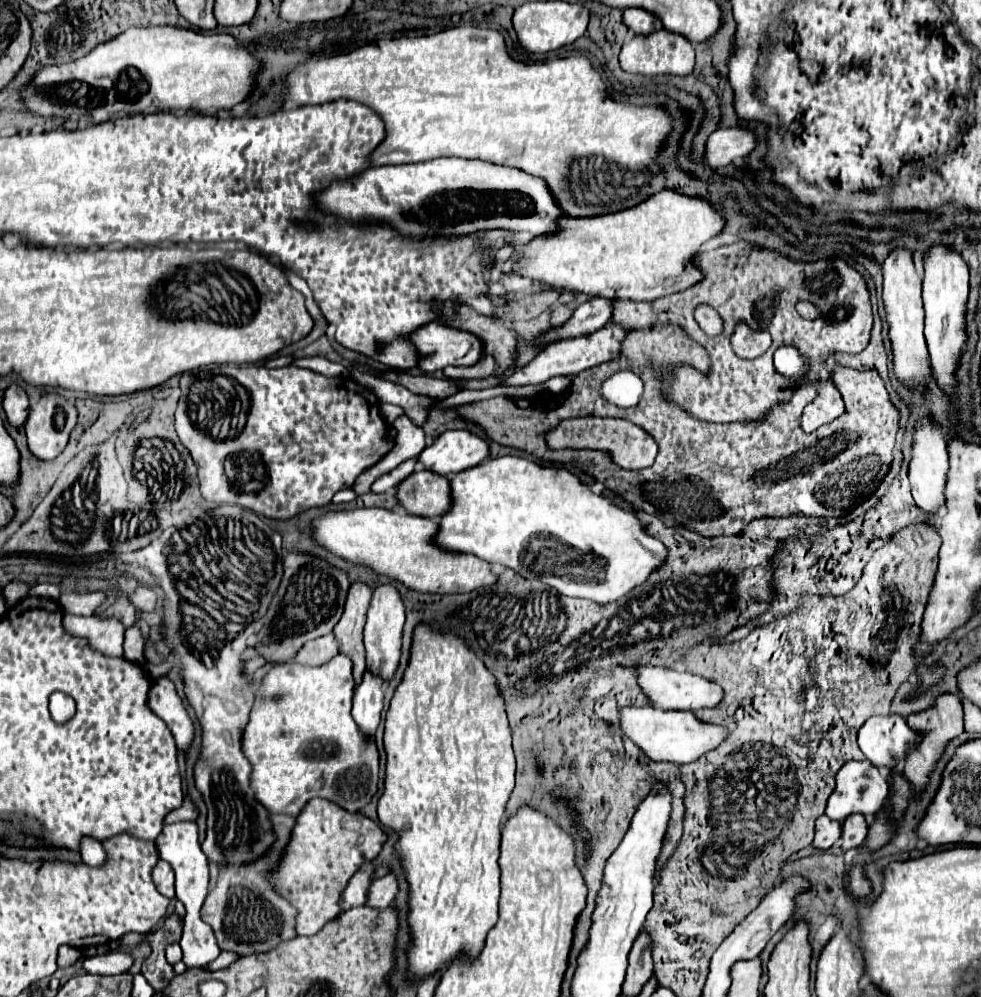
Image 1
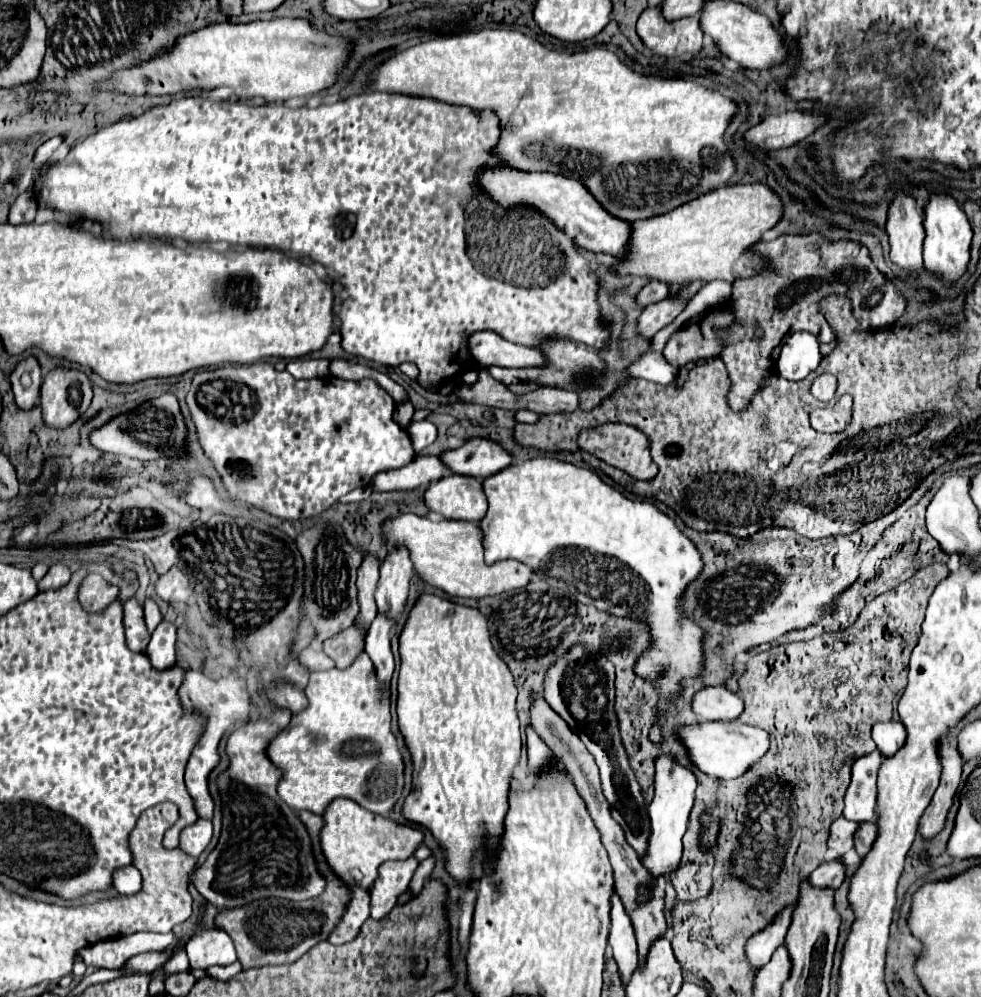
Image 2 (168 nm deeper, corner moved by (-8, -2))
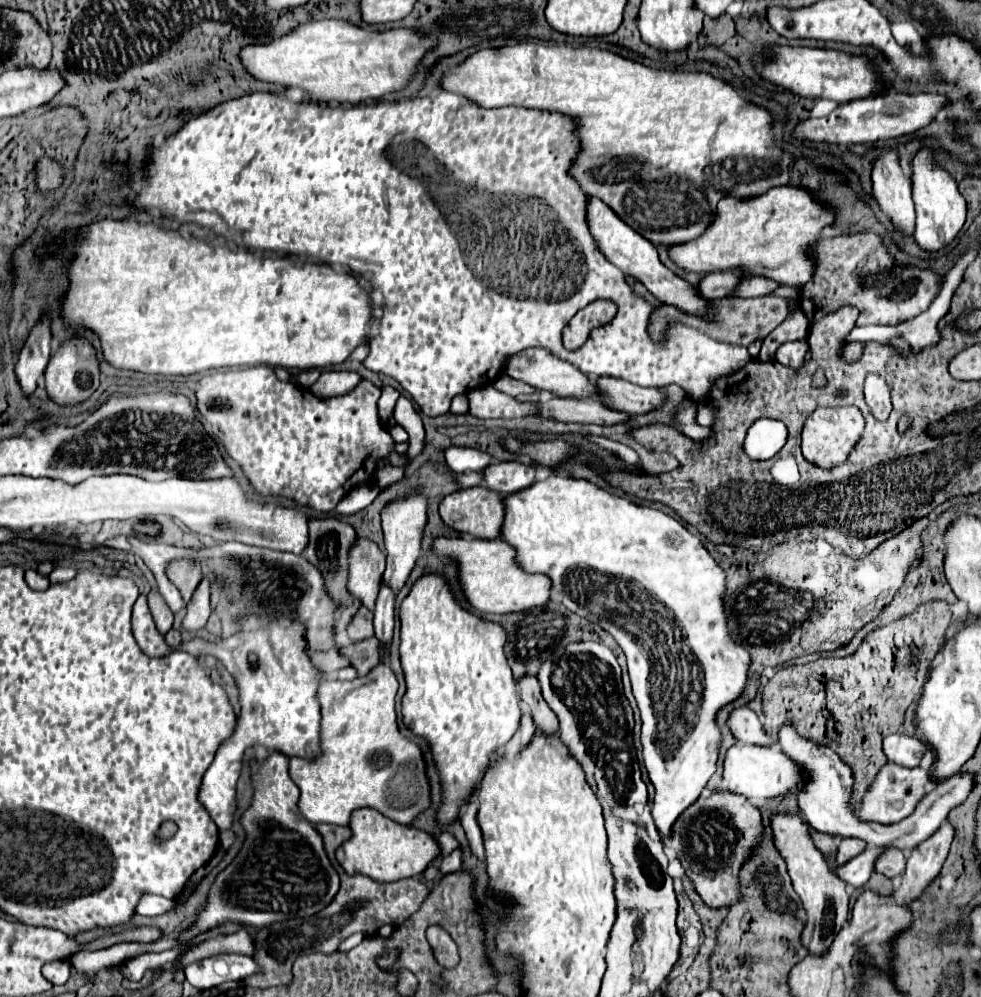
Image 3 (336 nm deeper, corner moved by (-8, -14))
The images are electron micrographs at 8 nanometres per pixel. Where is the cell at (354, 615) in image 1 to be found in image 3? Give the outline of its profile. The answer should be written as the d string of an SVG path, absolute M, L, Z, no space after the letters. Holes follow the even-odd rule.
M356 540L350 552L348 590L368 610L374 610L384 574L384 552L372 540Z

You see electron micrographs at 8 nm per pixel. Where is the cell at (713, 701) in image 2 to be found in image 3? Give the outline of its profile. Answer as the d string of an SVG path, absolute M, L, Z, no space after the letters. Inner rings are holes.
M746 706L732 710L726 726L740 744L758 744L758 746L774 744L774 740L762 730L762 722L758 720L756 712L752 712Z

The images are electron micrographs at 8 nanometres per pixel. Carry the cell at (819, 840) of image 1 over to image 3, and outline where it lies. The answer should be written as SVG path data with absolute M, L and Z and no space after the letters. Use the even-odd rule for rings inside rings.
M842 838L840 846L838 846L838 854L836 854L838 866L842 866L842 864L846 864L850 858L858 856L864 848L866 848L866 842L860 840L860 838Z

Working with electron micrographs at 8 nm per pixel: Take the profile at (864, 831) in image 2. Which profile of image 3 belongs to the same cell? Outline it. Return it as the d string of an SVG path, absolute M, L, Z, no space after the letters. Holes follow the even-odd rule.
M886 848L876 864L874 864L874 870L888 876L888 878L898 878L904 874L904 866L906 866L906 860L902 856L902 852L898 848Z

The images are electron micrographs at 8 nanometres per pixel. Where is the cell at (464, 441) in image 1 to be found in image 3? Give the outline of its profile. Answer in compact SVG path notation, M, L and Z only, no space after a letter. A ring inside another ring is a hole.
M520 460L492 462L482 470L482 476L484 476L486 488L500 492L500 494L510 494L534 482L534 468L526 466Z

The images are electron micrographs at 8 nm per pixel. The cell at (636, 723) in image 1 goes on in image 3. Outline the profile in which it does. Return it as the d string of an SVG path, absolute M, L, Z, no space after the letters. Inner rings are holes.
M734 744L726 752L722 778L728 786L728 792L744 796L754 804L764 804L774 796L782 796L782 794L788 794L790 790L798 790L802 782L800 774L802 774L800 768L792 760L788 760L788 756L780 748L776 748L776 744L774 746Z

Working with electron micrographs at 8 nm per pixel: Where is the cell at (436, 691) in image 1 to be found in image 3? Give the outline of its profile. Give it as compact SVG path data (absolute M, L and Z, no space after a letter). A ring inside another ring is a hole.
M422 576L412 586L400 606L400 622L400 660L406 680L406 694L402 696L404 724L430 746L442 788L442 804L436 812L436 822L448 826L456 822L462 808L468 806L468 798L478 788L480 774L492 766L496 752L508 744L520 728L522 712L516 700L516 684L504 656L506 632L498 624L480 620L458 606L440 576Z

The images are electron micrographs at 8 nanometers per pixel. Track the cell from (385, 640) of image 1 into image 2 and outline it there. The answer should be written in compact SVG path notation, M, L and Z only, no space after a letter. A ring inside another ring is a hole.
M402 544L392 546L380 566L380 580L376 590L378 612L386 612L394 620L398 618L408 598L408 582L412 574L414 566L410 564L410 552L406 552Z

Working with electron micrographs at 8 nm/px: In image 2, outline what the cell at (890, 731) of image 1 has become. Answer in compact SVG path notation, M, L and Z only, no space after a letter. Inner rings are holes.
M878 722L872 728L872 738L884 756L894 756L906 742L906 728L902 722Z

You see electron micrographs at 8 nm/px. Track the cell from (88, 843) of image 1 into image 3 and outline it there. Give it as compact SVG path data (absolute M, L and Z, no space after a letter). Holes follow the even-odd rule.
M144 894L136 906L136 912L142 916L158 916L170 910L172 910L172 900L164 896L154 896L154 894Z

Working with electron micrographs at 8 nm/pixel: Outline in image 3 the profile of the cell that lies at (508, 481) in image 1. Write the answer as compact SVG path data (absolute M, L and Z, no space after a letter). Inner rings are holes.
M550 474L546 480L538 480L538 482L534 482L532 486L524 488L524 490L518 490L518 492L512 492L510 496L504 496L504 522L502 522L500 538L516 550L514 560L524 572L546 574L552 580L552 590L568 596L568 598L562 598L562 602L572 612L576 612L578 616L588 618L590 622L604 628L608 634L614 636L618 646L624 650L624 654L628 658L628 672L630 672L632 692L634 692L634 698L638 702L640 718L642 718L644 764L646 764L650 782L656 788L652 818L656 822L658 832L662 836L670 836L672 826L676 824L680 814L698 800L702 788L706 786L710 776L716 772L716 760L718 760L718 748L720 748L720 730L714 724L714 716L724 704L730 704L732 700L736 700L740 696L740 692L744 690L744 684L746 684L746 672L748 672L750 656L742 646L732 642L732 638L728 634L728 628L726 628L726 614L724 614L724 608L722 608L722 596L724 596L724 588L726 588L724 586L724 570L714 562L714 558L708 554L708 550L702 546L702 542L694 534L690 534L678 520L670 518L668 514L664 514L660 510L654 510L654 508L648 508L648 506L636 506L636 504L628 502L626 498L608 494L606 490L594 486L588 480L578 480L578 478L560 476L560 474Z

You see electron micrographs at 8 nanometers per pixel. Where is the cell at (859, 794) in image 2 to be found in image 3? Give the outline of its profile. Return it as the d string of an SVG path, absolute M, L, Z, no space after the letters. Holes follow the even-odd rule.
M884 764L876 778L872 780L862 806L858 810L858 818L862 822L878 822L878 824L894 824L900 822L902 818L910 816L916 808L916 804L922 800L926 794L926 782L928 782L928 772L922 768L904 768L898 764Z

